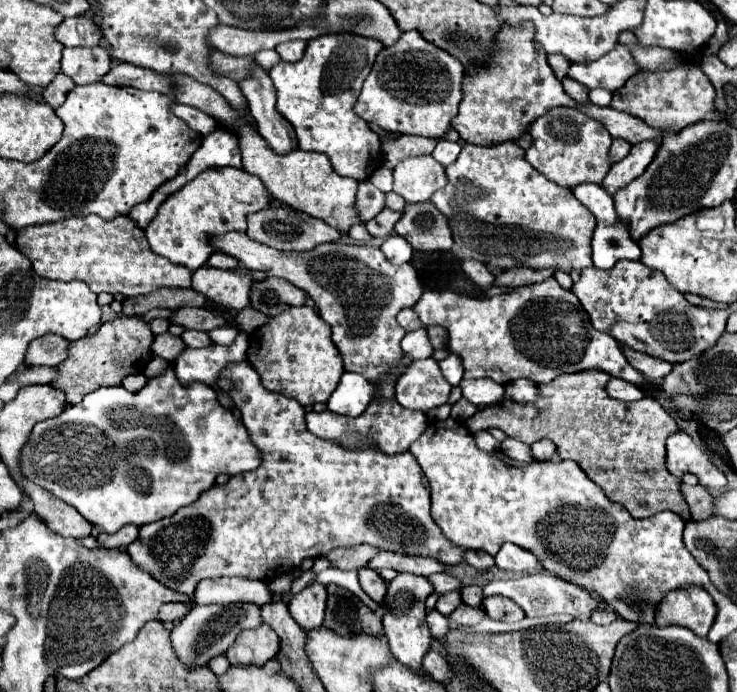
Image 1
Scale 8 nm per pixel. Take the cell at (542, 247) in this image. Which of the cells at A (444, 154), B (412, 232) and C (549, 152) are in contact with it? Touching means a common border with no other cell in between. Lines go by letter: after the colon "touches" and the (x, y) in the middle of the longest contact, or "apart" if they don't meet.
A: touches (457, 156)
B: touches (447, 222)
C: touches (543, 175)

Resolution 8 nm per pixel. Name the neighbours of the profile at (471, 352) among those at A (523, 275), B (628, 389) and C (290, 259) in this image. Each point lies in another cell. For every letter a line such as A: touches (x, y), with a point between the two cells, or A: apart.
A: touches (532, 282)
B: touches (627, 381)
C: touches (418, 298)

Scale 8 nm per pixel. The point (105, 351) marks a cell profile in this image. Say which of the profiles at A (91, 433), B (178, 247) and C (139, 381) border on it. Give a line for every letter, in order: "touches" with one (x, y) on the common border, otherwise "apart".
A: touches (93, 390)
B: apart
C: touches (130, 375)

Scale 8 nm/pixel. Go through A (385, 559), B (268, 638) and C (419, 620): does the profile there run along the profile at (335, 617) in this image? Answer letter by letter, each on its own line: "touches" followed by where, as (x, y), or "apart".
A: apart
B: apart
C: touches (382, 624)

